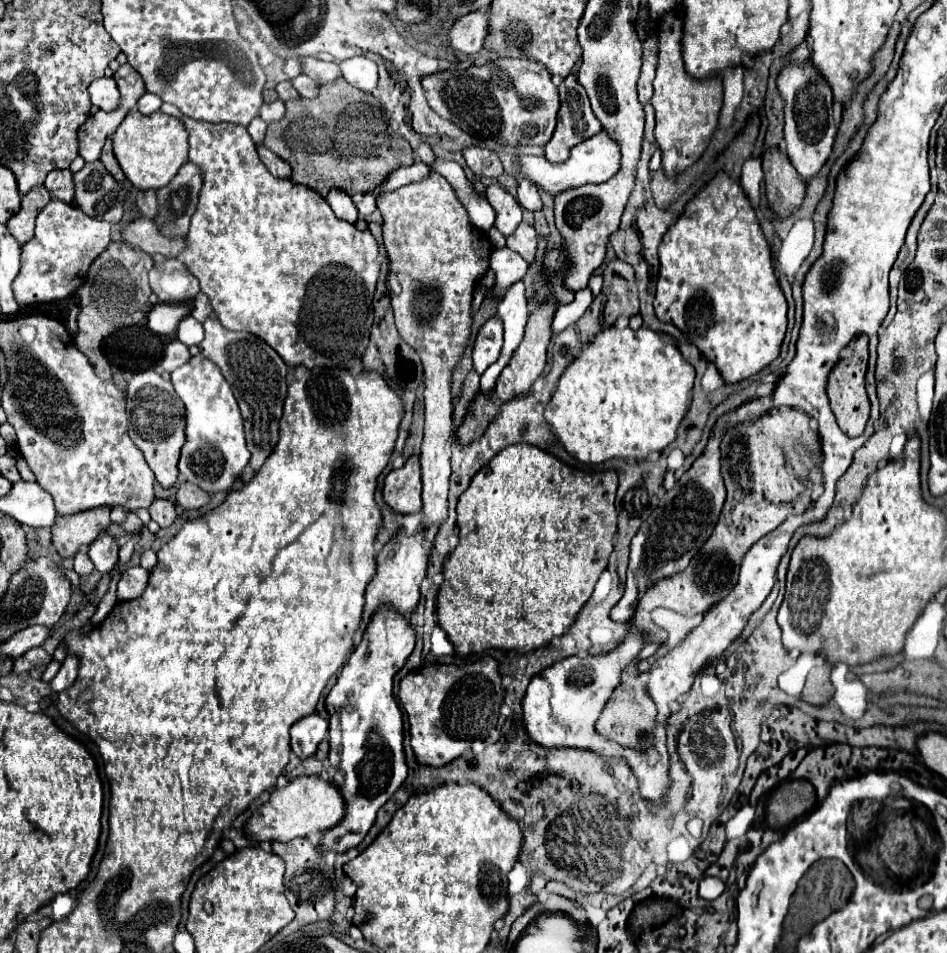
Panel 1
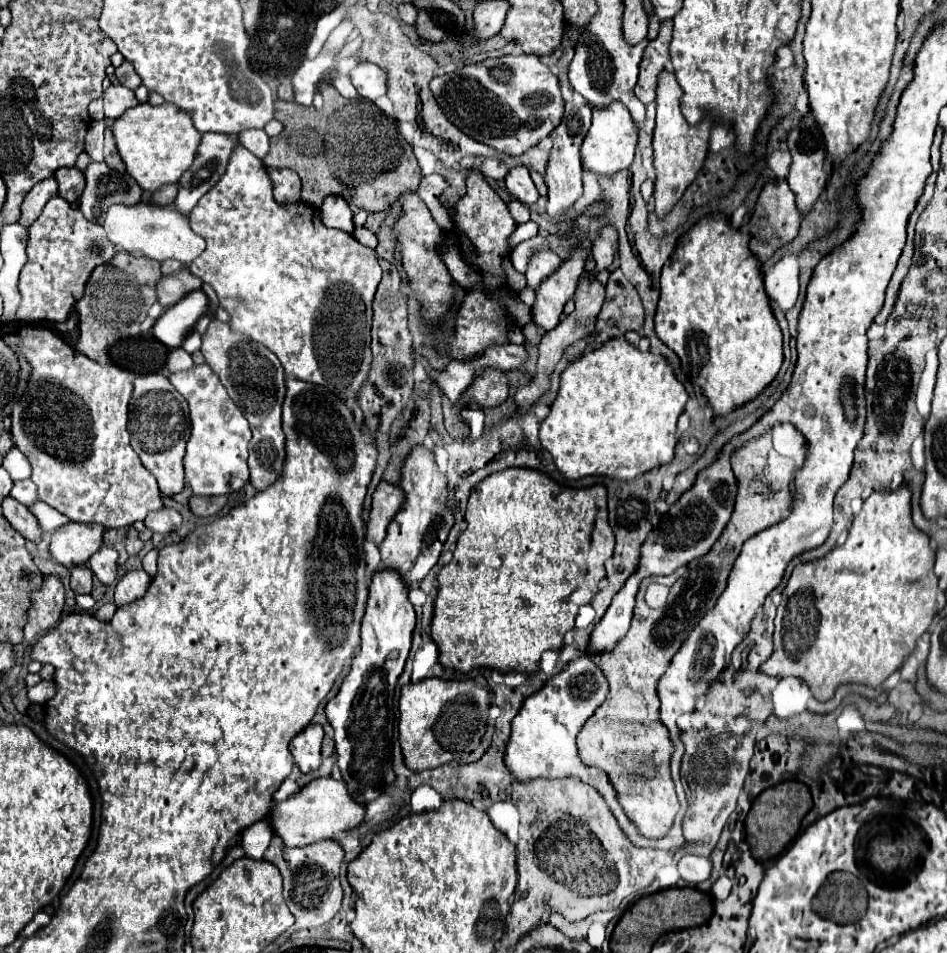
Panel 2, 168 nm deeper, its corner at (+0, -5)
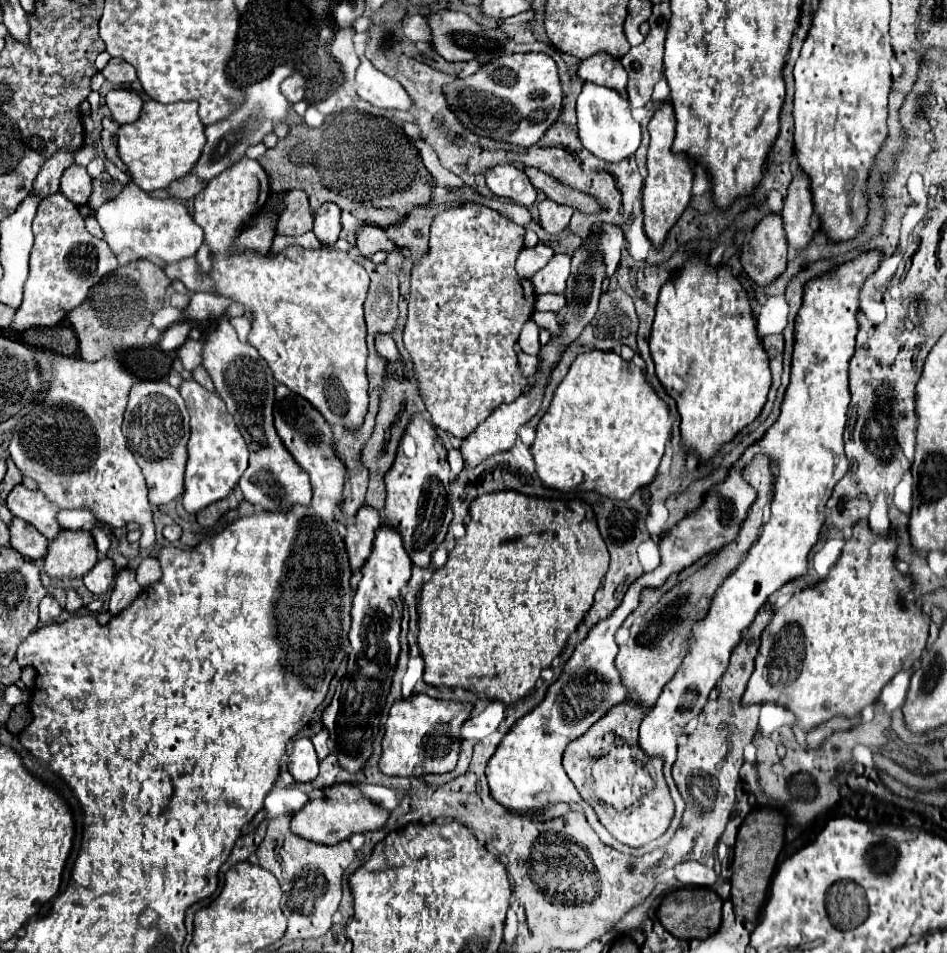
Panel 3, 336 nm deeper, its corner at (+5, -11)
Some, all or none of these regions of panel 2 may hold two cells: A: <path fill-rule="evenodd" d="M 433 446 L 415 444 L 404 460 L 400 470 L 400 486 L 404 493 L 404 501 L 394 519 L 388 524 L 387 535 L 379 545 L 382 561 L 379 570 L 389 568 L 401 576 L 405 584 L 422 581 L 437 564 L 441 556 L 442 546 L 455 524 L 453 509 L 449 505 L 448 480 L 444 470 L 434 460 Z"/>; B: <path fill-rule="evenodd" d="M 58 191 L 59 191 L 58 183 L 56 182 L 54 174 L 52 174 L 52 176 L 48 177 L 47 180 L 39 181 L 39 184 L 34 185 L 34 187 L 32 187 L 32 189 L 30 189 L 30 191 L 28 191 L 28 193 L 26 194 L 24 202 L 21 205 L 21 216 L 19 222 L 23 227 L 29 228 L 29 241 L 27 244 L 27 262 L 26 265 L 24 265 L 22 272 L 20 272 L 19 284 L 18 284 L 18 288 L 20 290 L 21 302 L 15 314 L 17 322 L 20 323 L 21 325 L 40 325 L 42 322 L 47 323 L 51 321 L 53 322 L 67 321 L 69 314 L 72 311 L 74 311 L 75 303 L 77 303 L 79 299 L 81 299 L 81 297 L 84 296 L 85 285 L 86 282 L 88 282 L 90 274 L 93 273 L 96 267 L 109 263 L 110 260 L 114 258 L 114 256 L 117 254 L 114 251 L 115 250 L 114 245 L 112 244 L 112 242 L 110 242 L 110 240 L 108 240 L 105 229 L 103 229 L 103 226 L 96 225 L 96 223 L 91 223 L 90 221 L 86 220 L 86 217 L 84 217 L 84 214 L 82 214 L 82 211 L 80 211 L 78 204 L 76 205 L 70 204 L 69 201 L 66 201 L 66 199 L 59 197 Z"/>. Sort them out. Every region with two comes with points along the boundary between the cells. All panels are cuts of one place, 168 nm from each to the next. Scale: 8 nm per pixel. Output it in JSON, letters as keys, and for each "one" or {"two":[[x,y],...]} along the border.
{"A":"one","B":{"two":[[57,195],[54,195],[45,204],[29,227]]}}

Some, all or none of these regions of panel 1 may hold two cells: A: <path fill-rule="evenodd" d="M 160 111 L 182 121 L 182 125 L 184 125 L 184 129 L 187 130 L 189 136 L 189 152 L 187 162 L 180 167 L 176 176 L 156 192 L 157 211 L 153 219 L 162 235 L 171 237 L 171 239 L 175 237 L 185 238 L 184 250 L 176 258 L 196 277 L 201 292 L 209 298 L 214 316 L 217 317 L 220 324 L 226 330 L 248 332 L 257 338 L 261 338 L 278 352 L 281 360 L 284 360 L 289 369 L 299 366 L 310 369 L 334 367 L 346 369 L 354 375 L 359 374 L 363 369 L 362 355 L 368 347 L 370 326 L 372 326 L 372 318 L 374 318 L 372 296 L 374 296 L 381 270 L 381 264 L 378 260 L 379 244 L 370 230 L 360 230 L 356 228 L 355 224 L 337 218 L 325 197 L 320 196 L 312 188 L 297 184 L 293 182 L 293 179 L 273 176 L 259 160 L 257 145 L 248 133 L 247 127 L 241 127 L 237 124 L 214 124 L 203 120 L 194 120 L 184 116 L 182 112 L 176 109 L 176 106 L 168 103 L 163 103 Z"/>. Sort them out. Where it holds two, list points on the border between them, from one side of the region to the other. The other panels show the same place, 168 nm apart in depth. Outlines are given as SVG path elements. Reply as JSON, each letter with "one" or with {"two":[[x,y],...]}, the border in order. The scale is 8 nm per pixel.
{"A":{"two":[[187,162],[190,161],[200,171],[201,188],[185,237]]}}

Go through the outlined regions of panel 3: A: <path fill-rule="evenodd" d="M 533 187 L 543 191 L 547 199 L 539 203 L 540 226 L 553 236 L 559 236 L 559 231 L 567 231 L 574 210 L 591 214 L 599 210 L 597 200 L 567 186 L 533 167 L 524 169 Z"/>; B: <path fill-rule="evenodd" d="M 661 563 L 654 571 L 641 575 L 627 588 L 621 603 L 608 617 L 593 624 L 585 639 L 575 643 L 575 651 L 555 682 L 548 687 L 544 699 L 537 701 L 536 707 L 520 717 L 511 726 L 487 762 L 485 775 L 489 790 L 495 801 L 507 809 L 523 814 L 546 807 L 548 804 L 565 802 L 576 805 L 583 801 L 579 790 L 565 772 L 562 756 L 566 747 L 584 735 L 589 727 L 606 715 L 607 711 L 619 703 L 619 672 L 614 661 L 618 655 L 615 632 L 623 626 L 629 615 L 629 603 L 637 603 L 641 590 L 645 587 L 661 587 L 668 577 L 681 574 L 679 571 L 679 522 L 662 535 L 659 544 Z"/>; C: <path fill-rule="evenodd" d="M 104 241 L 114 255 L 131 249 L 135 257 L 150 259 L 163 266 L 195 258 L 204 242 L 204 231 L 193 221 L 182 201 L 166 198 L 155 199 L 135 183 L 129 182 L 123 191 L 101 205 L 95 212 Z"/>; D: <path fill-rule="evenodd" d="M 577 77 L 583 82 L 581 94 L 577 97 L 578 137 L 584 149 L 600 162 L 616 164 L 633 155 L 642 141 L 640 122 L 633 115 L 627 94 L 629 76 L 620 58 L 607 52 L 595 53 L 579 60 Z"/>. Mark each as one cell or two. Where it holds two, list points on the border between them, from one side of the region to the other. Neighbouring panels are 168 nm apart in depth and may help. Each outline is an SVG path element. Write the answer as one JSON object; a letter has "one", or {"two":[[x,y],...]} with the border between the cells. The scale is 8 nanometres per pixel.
{"A":{"two":[[547,198],[551,198],[559,203],[568,204],[574,209]]},"B":"one","C":"one","D":{"two":[[584,84],[593,82],[604,85],[616,90],[627,100]]}}

